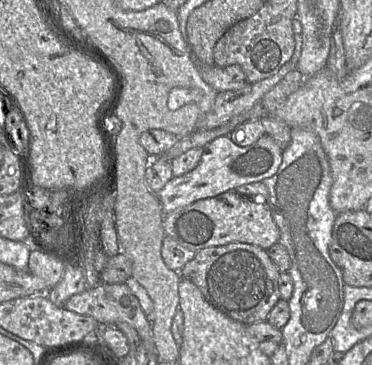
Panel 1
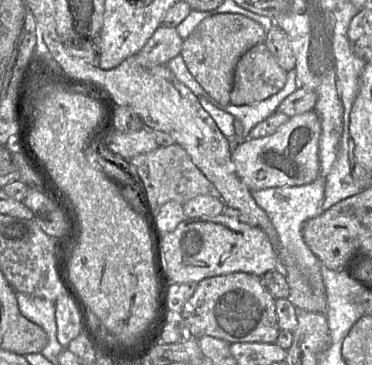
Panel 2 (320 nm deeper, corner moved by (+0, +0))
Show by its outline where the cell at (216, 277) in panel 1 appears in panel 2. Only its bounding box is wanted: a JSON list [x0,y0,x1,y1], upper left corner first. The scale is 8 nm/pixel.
[182,272,280,343]

